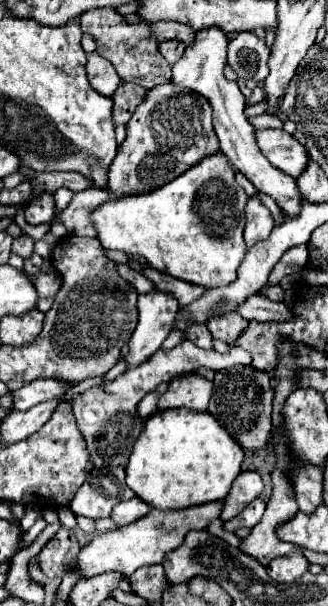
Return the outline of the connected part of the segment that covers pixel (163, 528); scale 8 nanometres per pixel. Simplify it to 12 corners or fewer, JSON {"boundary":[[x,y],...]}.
{"boundary":[[223,501],[151,509],[137,523],[95,533],[69,571],[129,577],[163,563]]}

